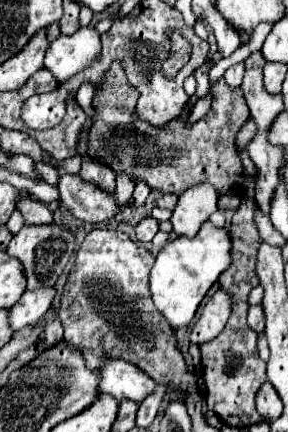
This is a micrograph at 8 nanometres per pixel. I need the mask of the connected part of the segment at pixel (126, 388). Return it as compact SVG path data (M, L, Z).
M101 353L99 357L99 389L103 393L113 395L117 401L131 399L131 401L143 401L147 393L153 389L153 379L143 373L137 365L125 359L113 359L107 353Z

